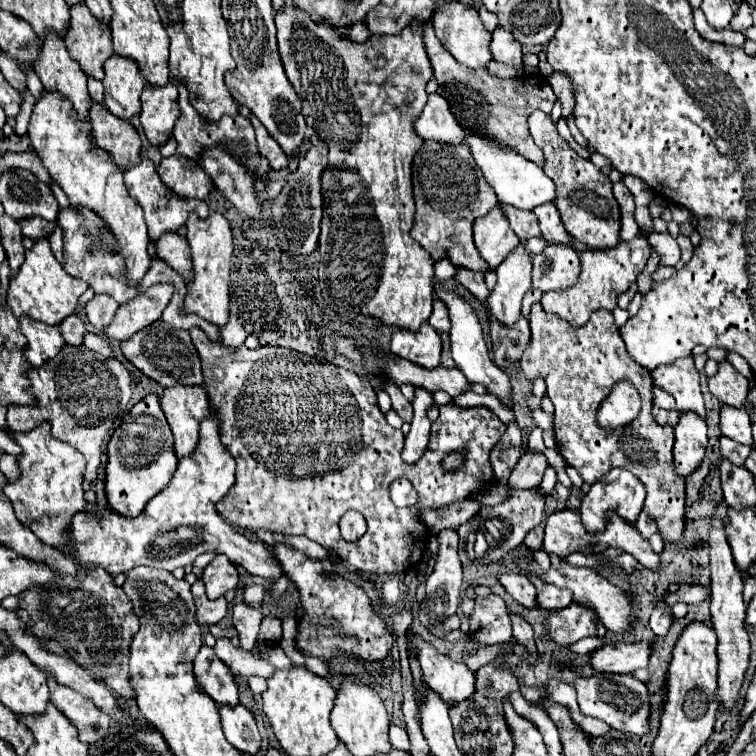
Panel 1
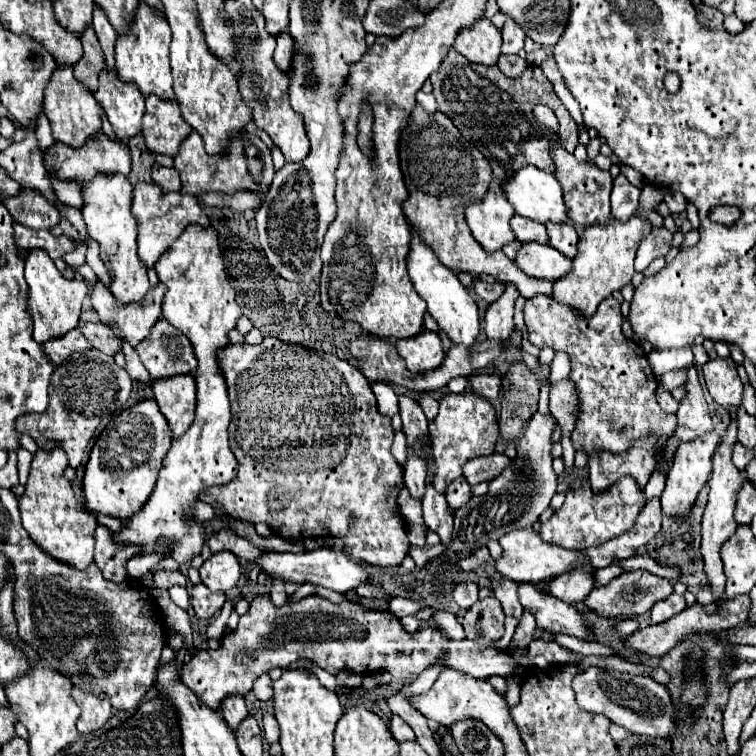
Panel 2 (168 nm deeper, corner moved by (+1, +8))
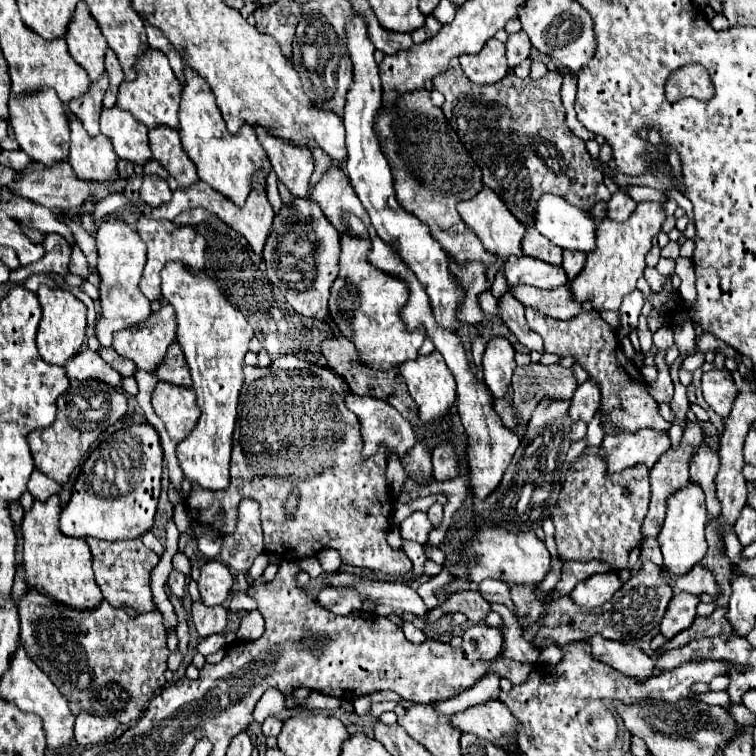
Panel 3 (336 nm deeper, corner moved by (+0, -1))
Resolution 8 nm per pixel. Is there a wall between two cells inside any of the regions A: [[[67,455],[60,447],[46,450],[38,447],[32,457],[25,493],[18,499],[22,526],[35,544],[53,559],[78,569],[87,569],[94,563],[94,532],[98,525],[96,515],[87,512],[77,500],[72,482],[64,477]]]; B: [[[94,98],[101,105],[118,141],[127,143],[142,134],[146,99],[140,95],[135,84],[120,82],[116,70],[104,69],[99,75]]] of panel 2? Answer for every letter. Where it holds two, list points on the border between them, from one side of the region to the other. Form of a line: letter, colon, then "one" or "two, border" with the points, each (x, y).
A: one
B: one

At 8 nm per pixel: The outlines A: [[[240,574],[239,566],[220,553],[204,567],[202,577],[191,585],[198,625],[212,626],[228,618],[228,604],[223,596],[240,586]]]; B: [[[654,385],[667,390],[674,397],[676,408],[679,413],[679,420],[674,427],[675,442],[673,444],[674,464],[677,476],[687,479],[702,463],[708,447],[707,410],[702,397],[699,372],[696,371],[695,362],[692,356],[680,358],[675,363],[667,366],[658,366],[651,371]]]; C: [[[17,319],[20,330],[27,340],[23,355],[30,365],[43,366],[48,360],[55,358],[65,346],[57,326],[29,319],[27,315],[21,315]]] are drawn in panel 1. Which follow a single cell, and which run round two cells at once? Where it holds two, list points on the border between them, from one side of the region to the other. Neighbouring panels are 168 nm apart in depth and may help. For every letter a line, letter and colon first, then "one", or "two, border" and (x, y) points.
A: two, border (201, 578), (207, 595), (211, 598), (222, 597)
B: two, border (679, 413), (683, 410), (693, 410), (704, 418)
C: one

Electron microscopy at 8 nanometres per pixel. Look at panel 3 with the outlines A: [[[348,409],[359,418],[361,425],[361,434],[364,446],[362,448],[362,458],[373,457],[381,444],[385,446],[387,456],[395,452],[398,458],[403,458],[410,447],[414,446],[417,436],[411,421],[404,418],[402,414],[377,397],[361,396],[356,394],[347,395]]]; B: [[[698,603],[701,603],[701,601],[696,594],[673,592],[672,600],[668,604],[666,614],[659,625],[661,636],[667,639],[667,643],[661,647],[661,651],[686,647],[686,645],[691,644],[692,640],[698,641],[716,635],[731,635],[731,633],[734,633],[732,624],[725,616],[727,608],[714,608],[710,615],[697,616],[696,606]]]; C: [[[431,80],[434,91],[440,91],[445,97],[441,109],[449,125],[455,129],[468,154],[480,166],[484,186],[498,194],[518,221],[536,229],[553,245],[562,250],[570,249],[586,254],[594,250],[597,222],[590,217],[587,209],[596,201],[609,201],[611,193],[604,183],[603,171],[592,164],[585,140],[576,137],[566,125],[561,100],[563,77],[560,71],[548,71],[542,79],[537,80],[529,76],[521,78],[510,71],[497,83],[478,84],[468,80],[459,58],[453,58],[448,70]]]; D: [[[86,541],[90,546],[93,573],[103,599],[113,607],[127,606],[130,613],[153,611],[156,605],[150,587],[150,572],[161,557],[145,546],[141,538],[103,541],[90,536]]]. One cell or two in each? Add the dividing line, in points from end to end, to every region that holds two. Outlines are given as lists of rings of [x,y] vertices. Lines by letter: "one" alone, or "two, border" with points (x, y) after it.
A: one
B: two, border (696, 615), (689, 625), (667, 640)
C: two, border (586, 210), (572, 204), (561, 195), (544, 192), (535, 201), (531, 226)
D: one

